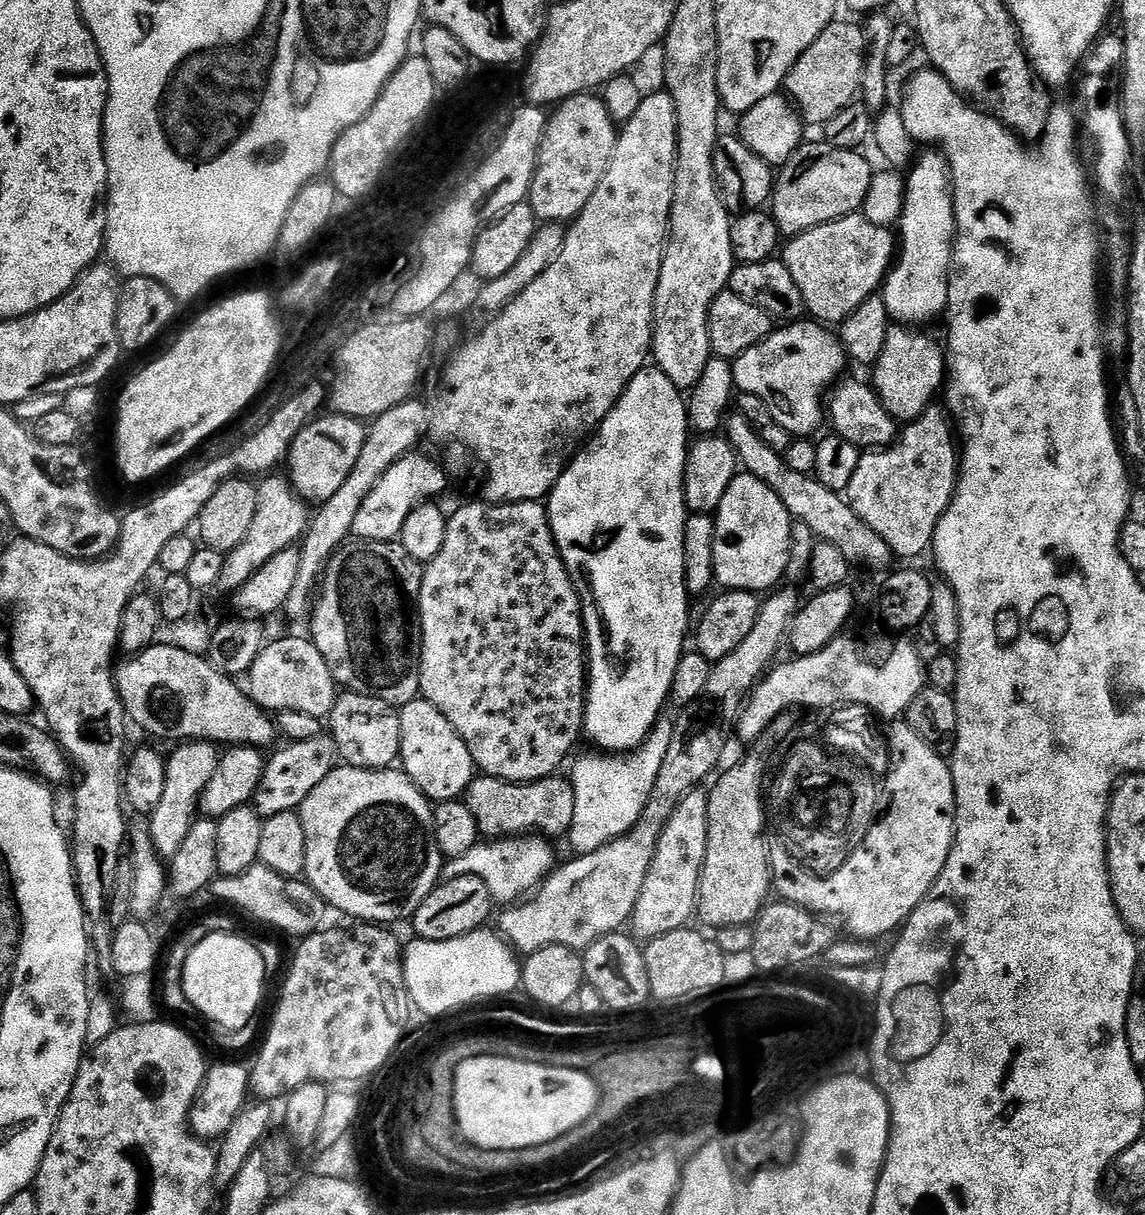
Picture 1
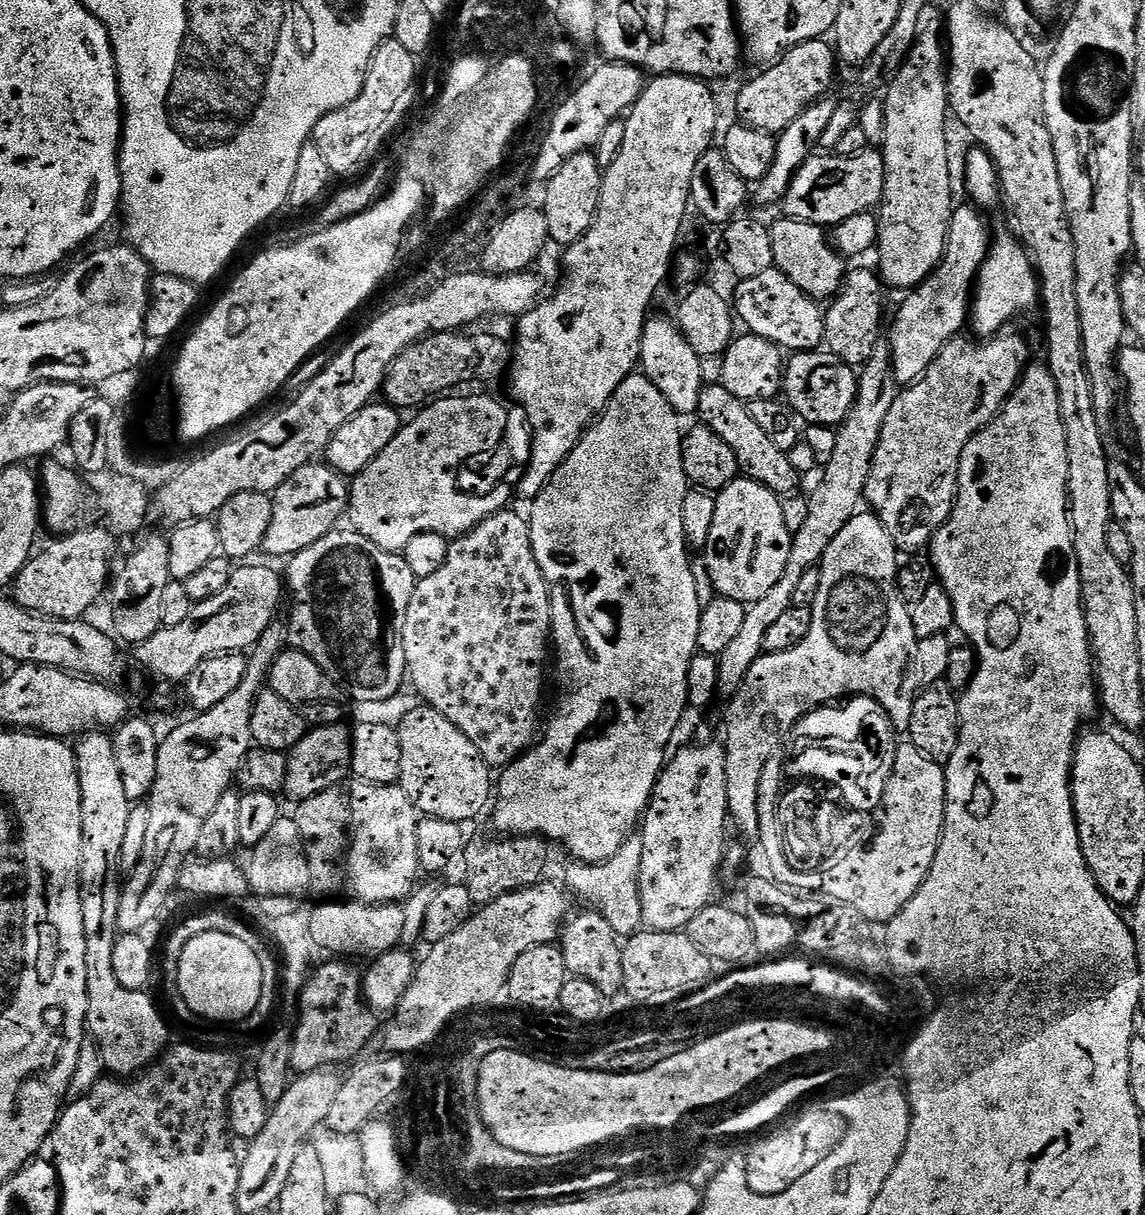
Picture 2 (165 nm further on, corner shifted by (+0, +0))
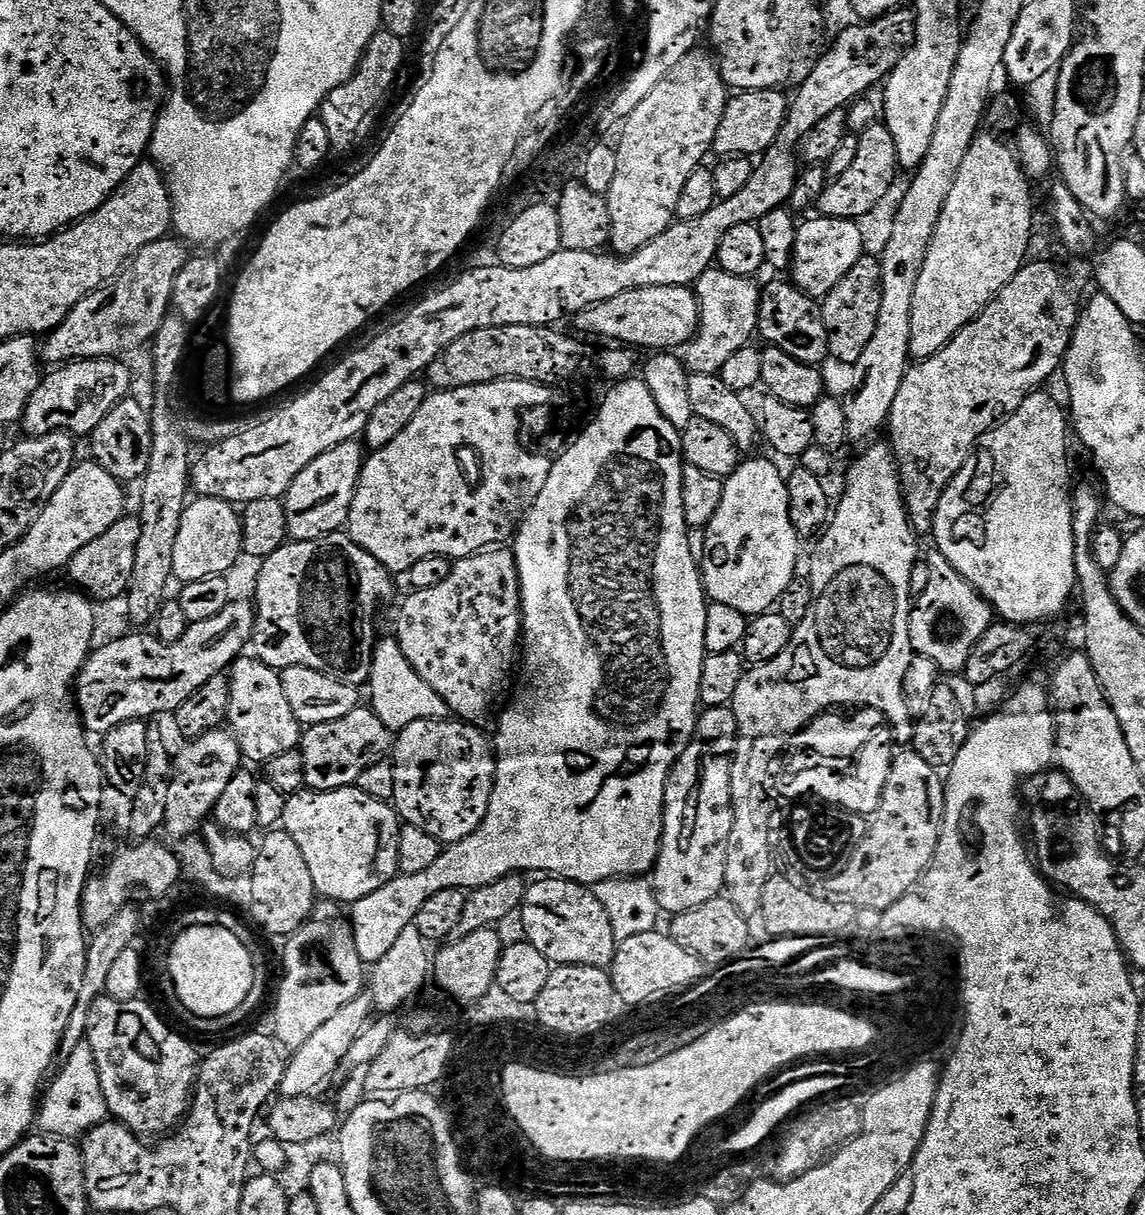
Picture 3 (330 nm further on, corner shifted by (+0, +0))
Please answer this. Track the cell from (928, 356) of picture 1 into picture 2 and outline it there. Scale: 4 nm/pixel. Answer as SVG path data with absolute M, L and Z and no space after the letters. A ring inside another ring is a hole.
M957 207L952 213L952 229L948 231L948 244L944 248L944 258L940 267L920 285L919 288L909 291L908 296L900 304L896 312L896 321L892 324L892 348L890 347L890 359L892 369L896 375L897 385L907 386L922 379L928 372L928 367L938 358L938 354L950 341L961 335L963 326L970 316L970 293L979 277L980 268L984 265L984 259L988 257L990 236L988 240L988 228L981 213L975 207Z

